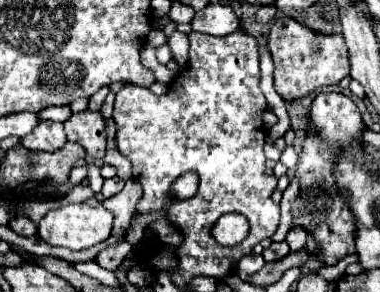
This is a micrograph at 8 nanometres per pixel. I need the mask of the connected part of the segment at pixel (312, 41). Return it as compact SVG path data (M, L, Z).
M280 17L272 23L268 47L274 57L274 89L284 101L298 101L308 95L318 95L324 87L340 83L350 73L346 45L342 35L322 35L290 17Z

